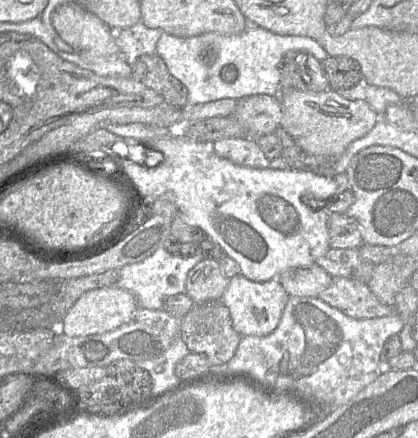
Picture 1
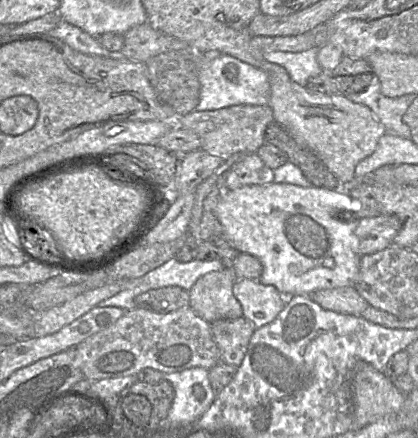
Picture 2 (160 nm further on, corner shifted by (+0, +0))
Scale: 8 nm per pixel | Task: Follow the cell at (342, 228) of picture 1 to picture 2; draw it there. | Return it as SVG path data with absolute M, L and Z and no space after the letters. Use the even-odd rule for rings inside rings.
M379 215L356 219L355 234L362 255L373 254L393 245L402 223L395 215Z

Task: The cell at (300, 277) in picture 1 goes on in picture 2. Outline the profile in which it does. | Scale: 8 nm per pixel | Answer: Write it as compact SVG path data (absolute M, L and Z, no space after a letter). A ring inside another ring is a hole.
M350 286L318 290L311 293L310 298L327 310L353 316L361 316L369 306L368 302Z

